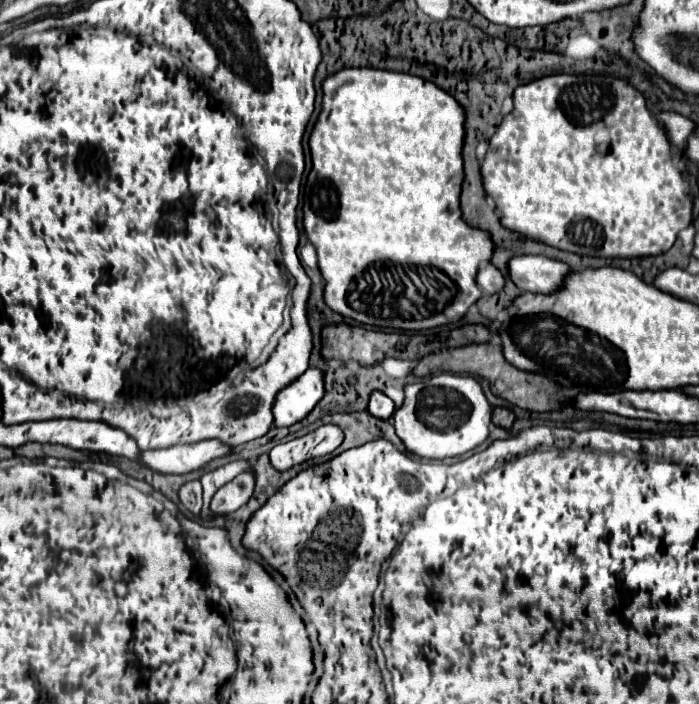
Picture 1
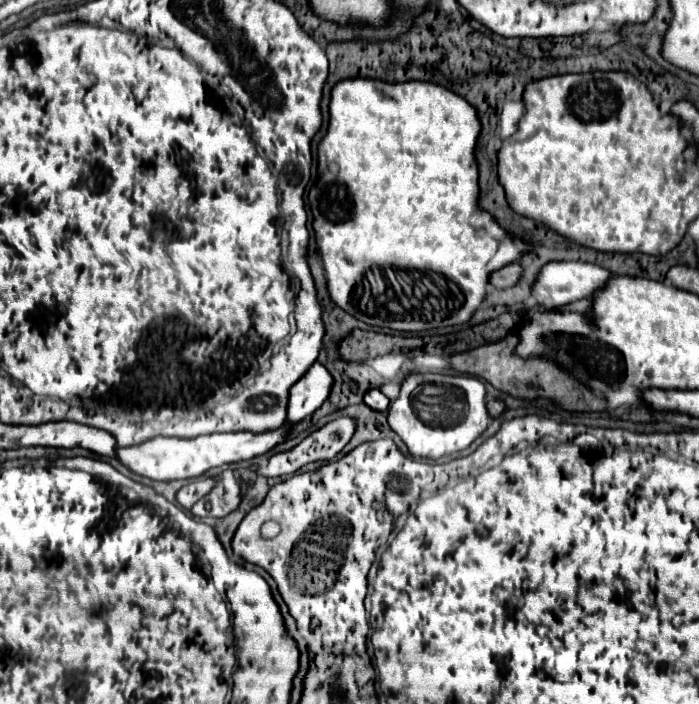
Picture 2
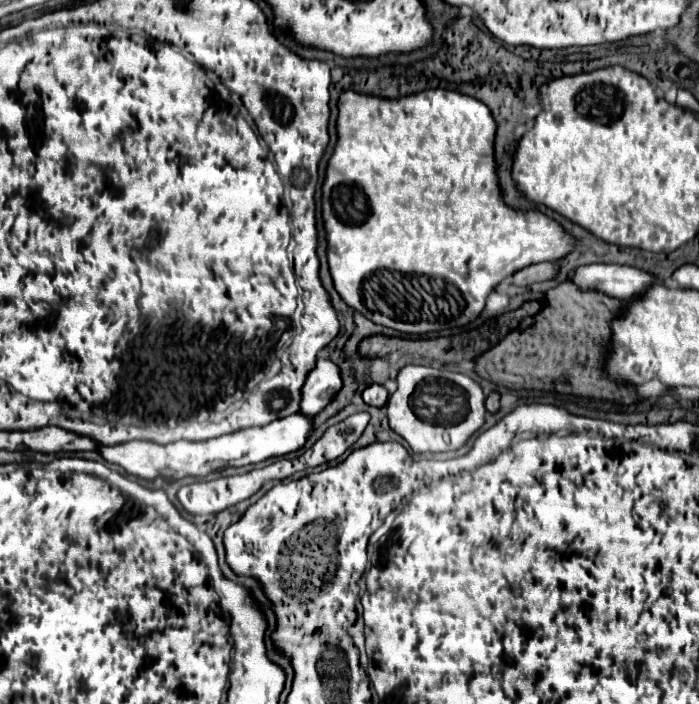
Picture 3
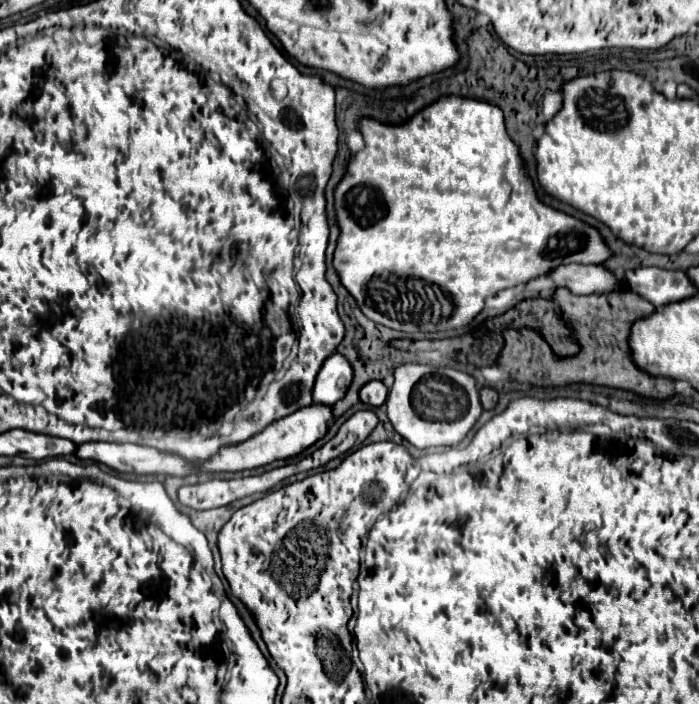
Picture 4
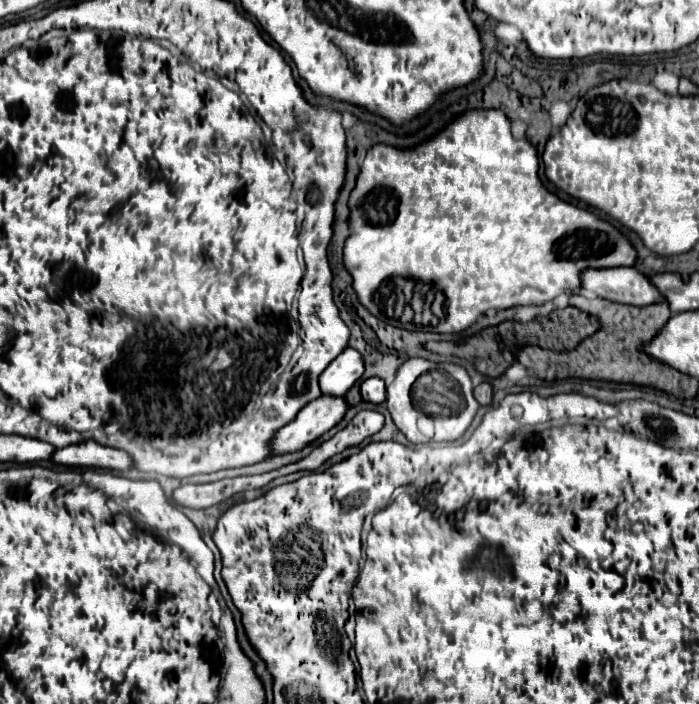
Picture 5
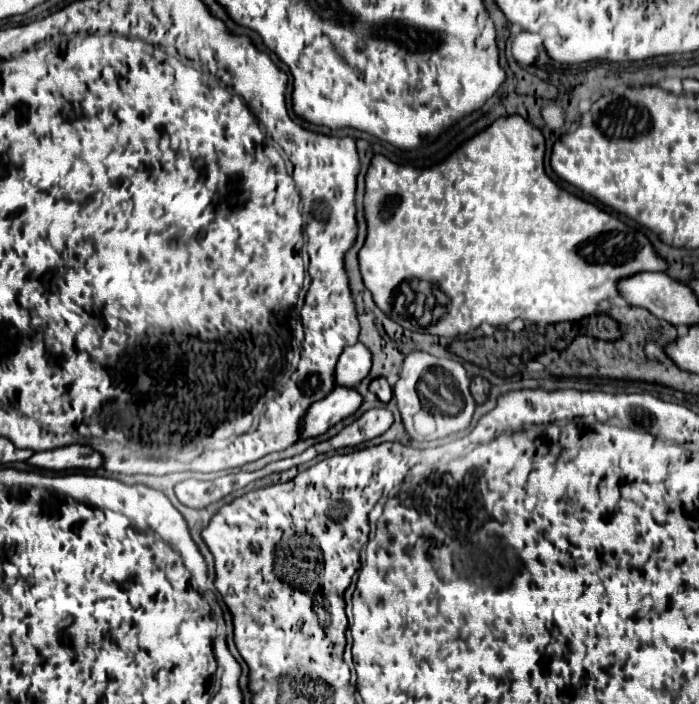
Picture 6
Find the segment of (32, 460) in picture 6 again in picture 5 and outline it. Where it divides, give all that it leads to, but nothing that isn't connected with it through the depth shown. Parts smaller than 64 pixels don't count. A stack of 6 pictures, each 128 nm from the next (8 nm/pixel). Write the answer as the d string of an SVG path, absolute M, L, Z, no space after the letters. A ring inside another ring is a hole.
M94 440L56 450L52 454L52 462L62 464L62 466L72 466L72 468L126 470L132 466L132 458L126 452L96 444Z

